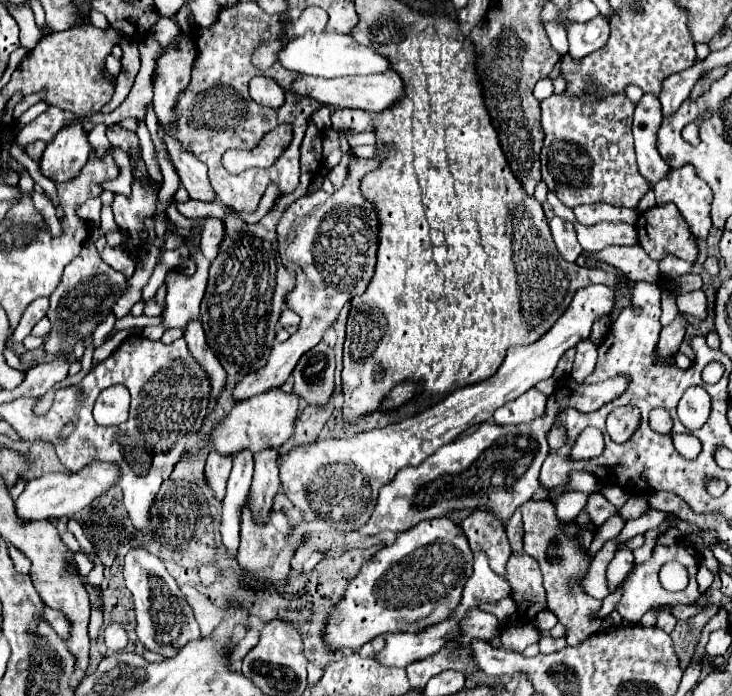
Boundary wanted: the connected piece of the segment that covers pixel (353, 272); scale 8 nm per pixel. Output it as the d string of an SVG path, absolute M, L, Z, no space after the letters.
M350 155L348 175L336 193L328 195L316 191L312 195L296 199L280 217L276 225L278 251L284 267L296 275L296 285L286 295L286 307L298 313L300 325L290 339L276 343L268 357L268 363L250 375L246 375L234 389L234 397L244 401L272 387L282 387L296 367L298 359L324 339L324 331L338 319L342 307L356 295L362 295L372 281L376 269L376 251L380 245L378 207L362 195L360 183L366 173L380 167L380 157L362 159Z

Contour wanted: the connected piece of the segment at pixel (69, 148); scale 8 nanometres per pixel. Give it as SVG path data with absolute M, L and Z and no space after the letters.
M80 121L62 127L46 145L40 169L52 181L68 181L80 173L90 153L88 131Z

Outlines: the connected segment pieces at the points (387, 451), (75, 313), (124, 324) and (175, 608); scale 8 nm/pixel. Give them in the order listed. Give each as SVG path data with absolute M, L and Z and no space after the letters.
M584 287L574 295L570 307L544 337L540 337L534 345L510 347L504 363L490 379L458 389L438 405L388 427L364 431L350 439L324 439L306 447L290 449L290 453L280 455L278 461L286 497L304 513L306 521L322 519L332 529L344 533L364 527L364 521L370 519L372 507L376 507L376 495L384 483L390 483L400 469L420 465L436 449L454 441L470 425L488 421L498 407L520 397L538 381L550 379L560 357L570 347L590 339L594 321L604 315L612 315L614 307L616 291L612 291L612 287Z
M94 245L82 247L80 255L64 267L62 281L50 295L50 309L46 317L50 319L52 329L44 339L44 353L54 359L70 361L76 343L82 343L98 327L98 323L112 313L114 303L126 293L126 289L128 279L124 279L118 271L112 271L112 267L100 259Z
M129 313L125 317L116 320L112 332L116 332L122 329L132 329L135 327L142 328L142 323L151 323L153 325L160 325L160 323L162 323L162 315L157 317L148 317L145 315L134 317Z
M140 545L132 547L124 559L124 581L134 597L134 611L138 623L136 633L146 649L160 653L162 657L172 657L192 639L202 639L192 607L186 603L180 587L168 575L164 563L156 555L152 555Z

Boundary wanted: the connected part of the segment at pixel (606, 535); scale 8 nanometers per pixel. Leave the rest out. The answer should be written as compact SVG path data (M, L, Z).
M612 516L600 526L597 533L594 535L592 545L590 545L592 555L596 555L596 551L599 551L606 541L617 537L624 525L625 521L621 517Z

